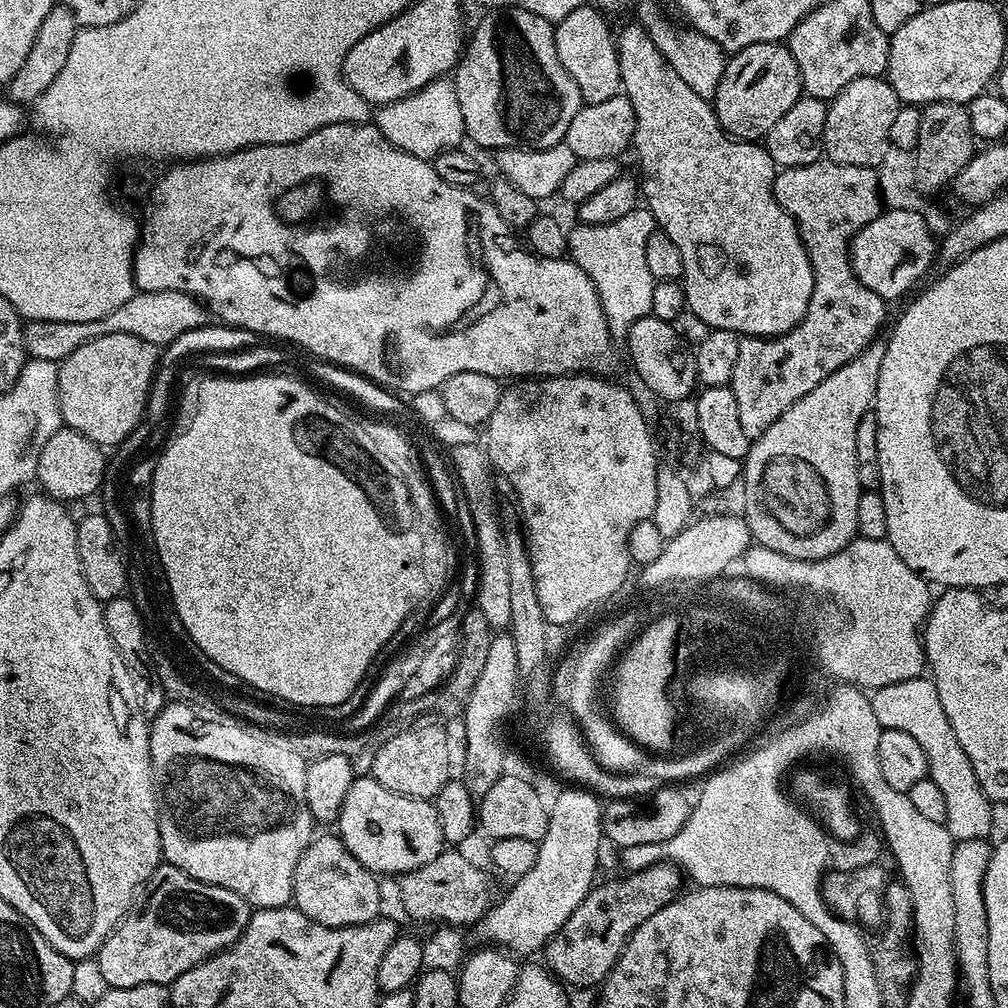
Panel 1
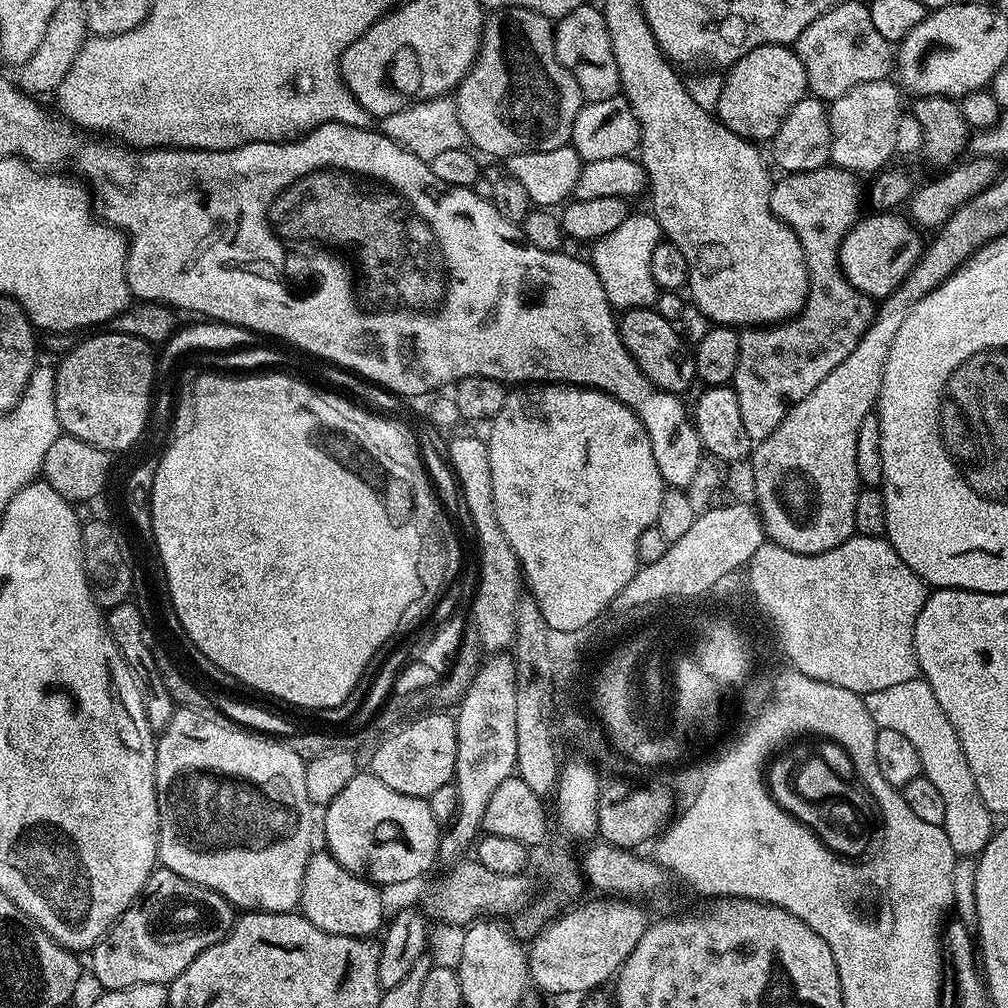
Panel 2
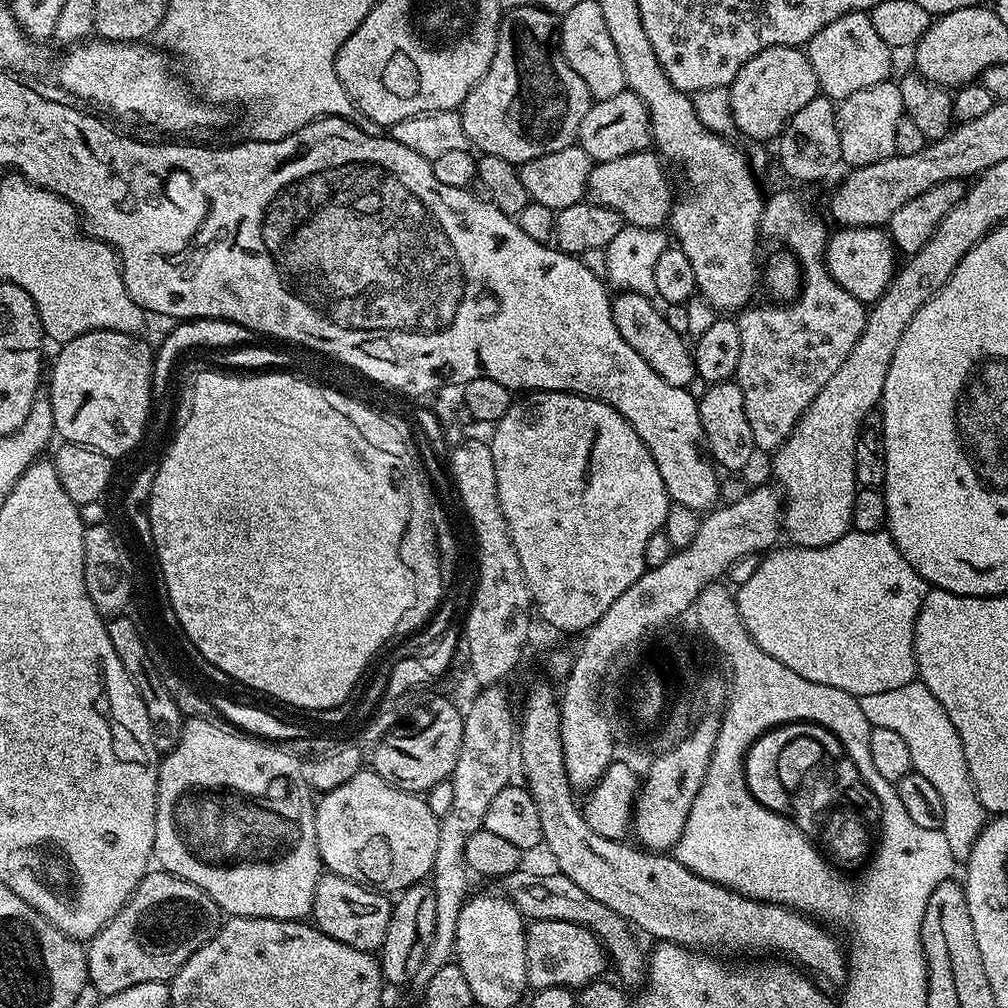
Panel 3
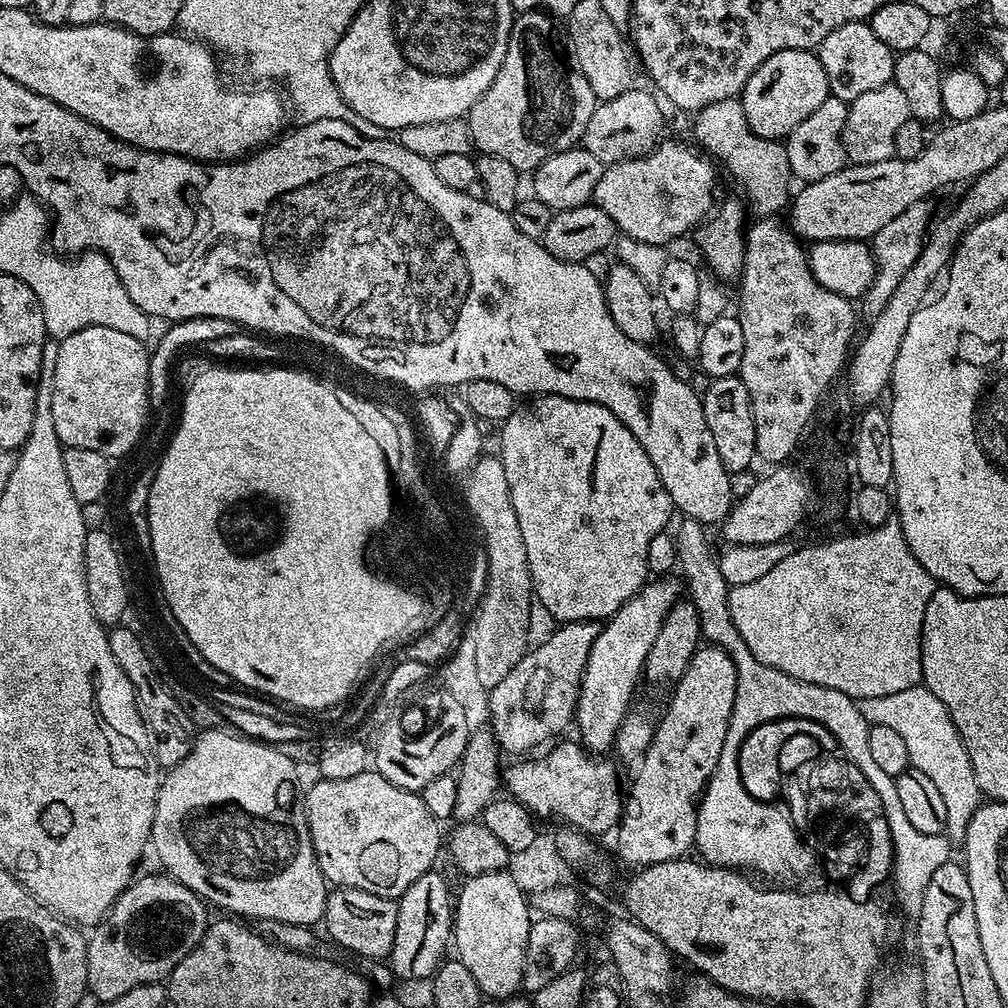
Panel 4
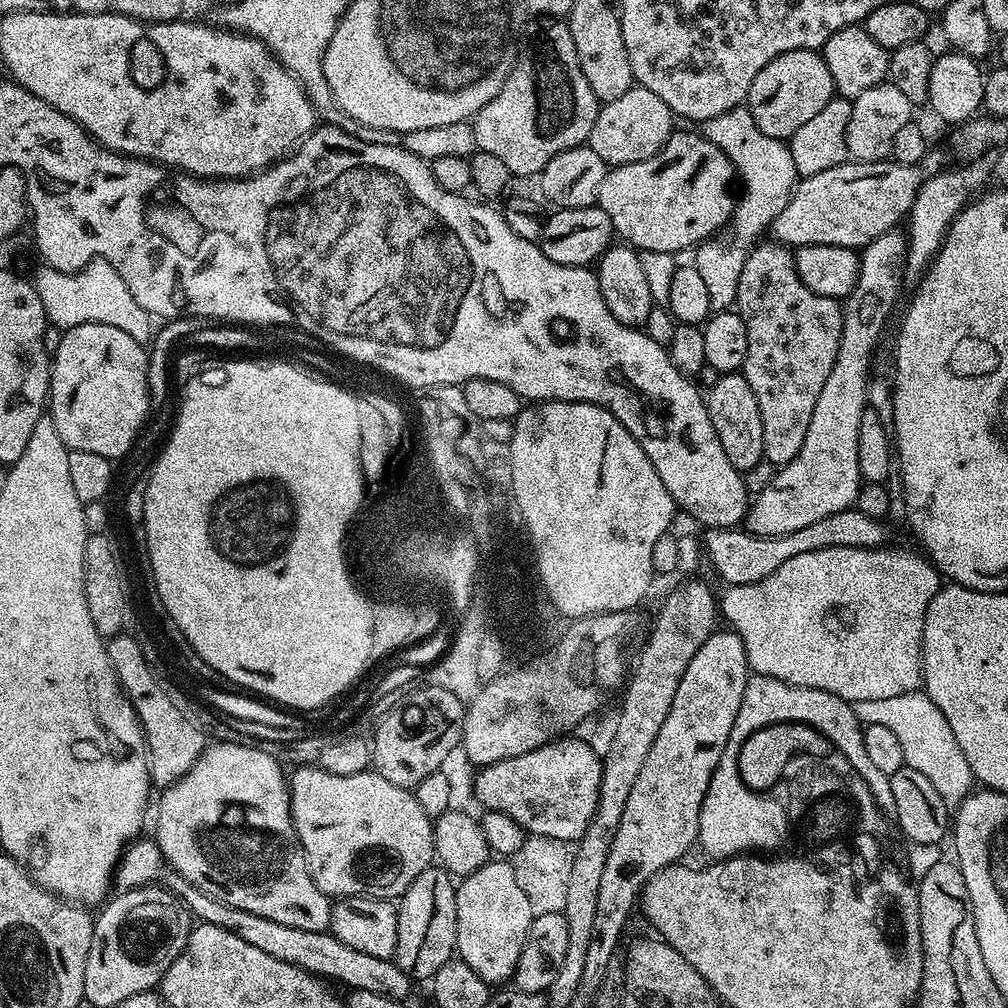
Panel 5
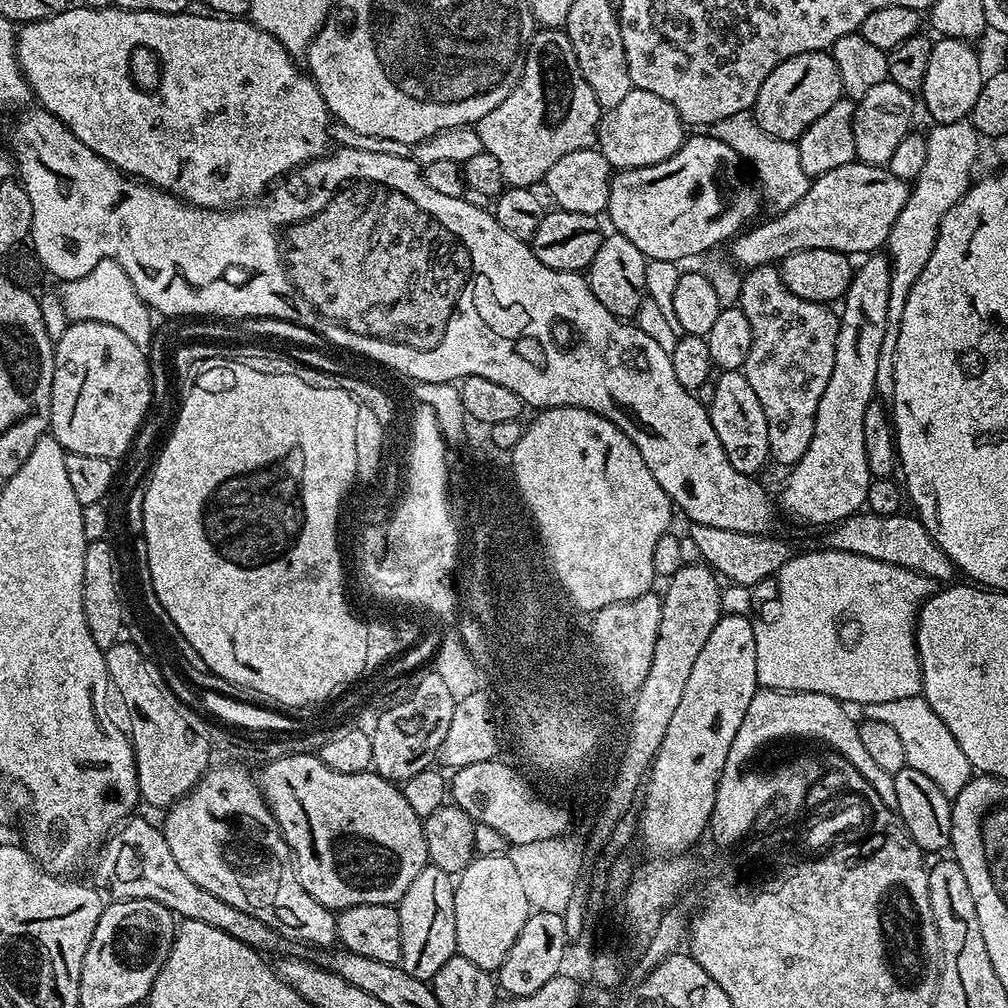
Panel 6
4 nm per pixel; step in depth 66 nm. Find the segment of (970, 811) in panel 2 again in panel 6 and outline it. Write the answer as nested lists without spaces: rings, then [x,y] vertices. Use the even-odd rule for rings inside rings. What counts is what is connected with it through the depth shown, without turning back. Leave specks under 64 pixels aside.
[[[923,695],[914,698],[898,698],[896,702],[874,702],[863,705],[863,715],[869,720],[886,722],[894,726],[894,731],[898,733],[898,738],[902,738],[902,750],[906,750],[908,755],[907,767],[914,770],[922,770],[938,790],[949,798],[955,798],[970,782],[974,775],[974,769],[970,758],[962,754],[962,746],[954,742],[954,734],[950,734],[950,729],[946,727],[946,722],[934,714],[930,702],[926,702]]]

